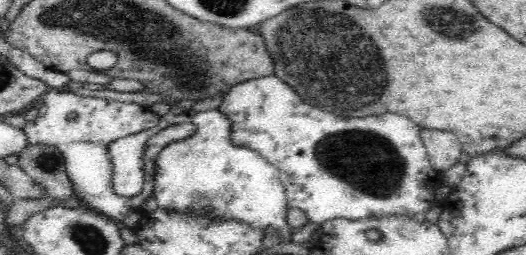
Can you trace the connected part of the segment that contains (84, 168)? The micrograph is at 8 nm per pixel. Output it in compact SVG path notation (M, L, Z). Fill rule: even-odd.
M51 89L40 98L37 117L28 121L22 130L26 133L29 144L49 144L59 148L67 176L73 185L73 195L82 204L121 223L122 219L135 213L152 197L154 187L151 187L149 181L143 183L139 195L116 195L112 183L113 165L111 156L107 154L111 141L139 133L153 127L160 120L159 115L155 115L150 107L113 99L83 97L63 89ZM71 113L76 114L73 119L68 118Z

